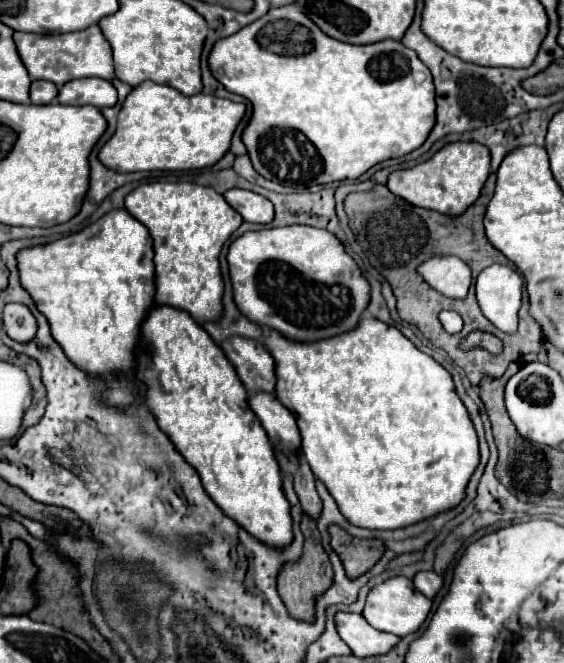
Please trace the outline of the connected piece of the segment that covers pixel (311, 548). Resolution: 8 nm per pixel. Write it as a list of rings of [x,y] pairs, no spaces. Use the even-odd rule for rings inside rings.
[[[304,515],[302,519],[302,531],[306,537],[304,543],[304,555],[298,563],[288,563],[282,567],[280,575],[278,575],[278,593],[290,613],[290,617],[298,619],[298,621],[306,621],[306,623],[314,623],[316,619],[316,599],[320,595],[324,595],[332,583],[334,583],[334,571],[332,571],[332,563],[328,559],[328,553],[322,547],[320,541],[320,533],[314,525],[314,521],[310,517]]]

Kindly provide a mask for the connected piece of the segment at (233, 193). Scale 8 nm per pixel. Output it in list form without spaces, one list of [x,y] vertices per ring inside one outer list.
[[[230,189],[230,191],[224,193],[224,199],[248,223],[268,225],[274,219],[272,203],[258,193],[252,193],[252,191],[246,191],[246,189]]]

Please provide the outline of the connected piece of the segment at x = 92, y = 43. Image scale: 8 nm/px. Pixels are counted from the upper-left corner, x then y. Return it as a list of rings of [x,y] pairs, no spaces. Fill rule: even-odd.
[[[98,25],[78,33],[64,33],[64,35],[36,35],[36,33],[14,33],[14,41],[20,53],[22,63],[26,65],[32,79],[46,79],[62,87],[64,83],[80,77],[100,77],[100,79],[114,79],[114,59],[112,47],[102,35]]]

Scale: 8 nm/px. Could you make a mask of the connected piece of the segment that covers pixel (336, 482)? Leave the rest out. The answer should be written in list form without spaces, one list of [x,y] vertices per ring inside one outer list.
[[[364,315],[360,321],[360,327],[356,331],[344,333],[342,337],[330,337],[330,341],[314,341],[314,343],[294,343],[286,341],[280,333],[270,333],[266,339],[266,347],[276,359],[276,397],[278,401],[296,415],[300,435],[302,435],[302,455],[306,457],[312,473],[326,485],[330,495],[340,507],[340,513],[356,527],[362,529],[378,529],[378,531],[392,531],[400,527],[408,527],[412,523],[420,523],[426,519],[432,519],[440,513],[446,513],[454,507],[460,505],[460,501],[466,497],[466,487],[470,477],[474,475],[478,463],[480,463],[480,453],[478,453],[478,437],[476,429],[468,417],[466,407],[458,399],[454,391],[454,383],[450,373],[438,365],[430,355],[418,351],[412,341],[408,341],[396,327],[390,327],[370,315]]]

